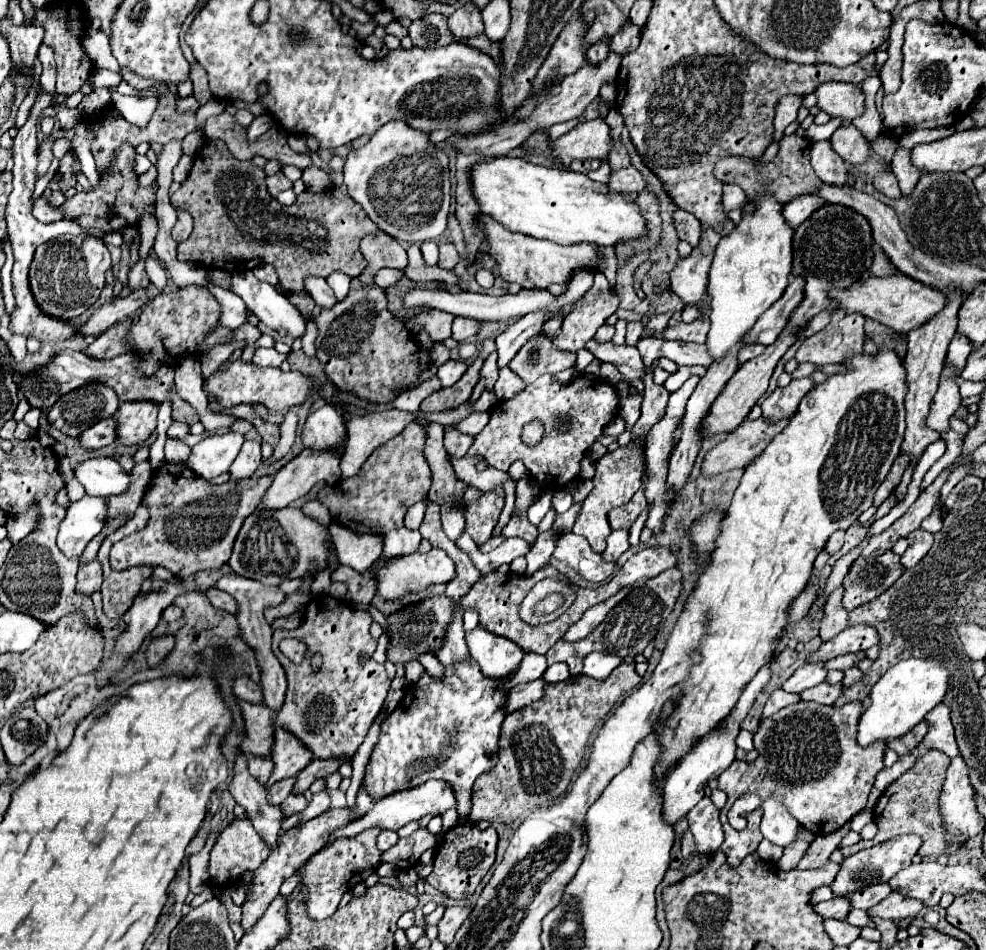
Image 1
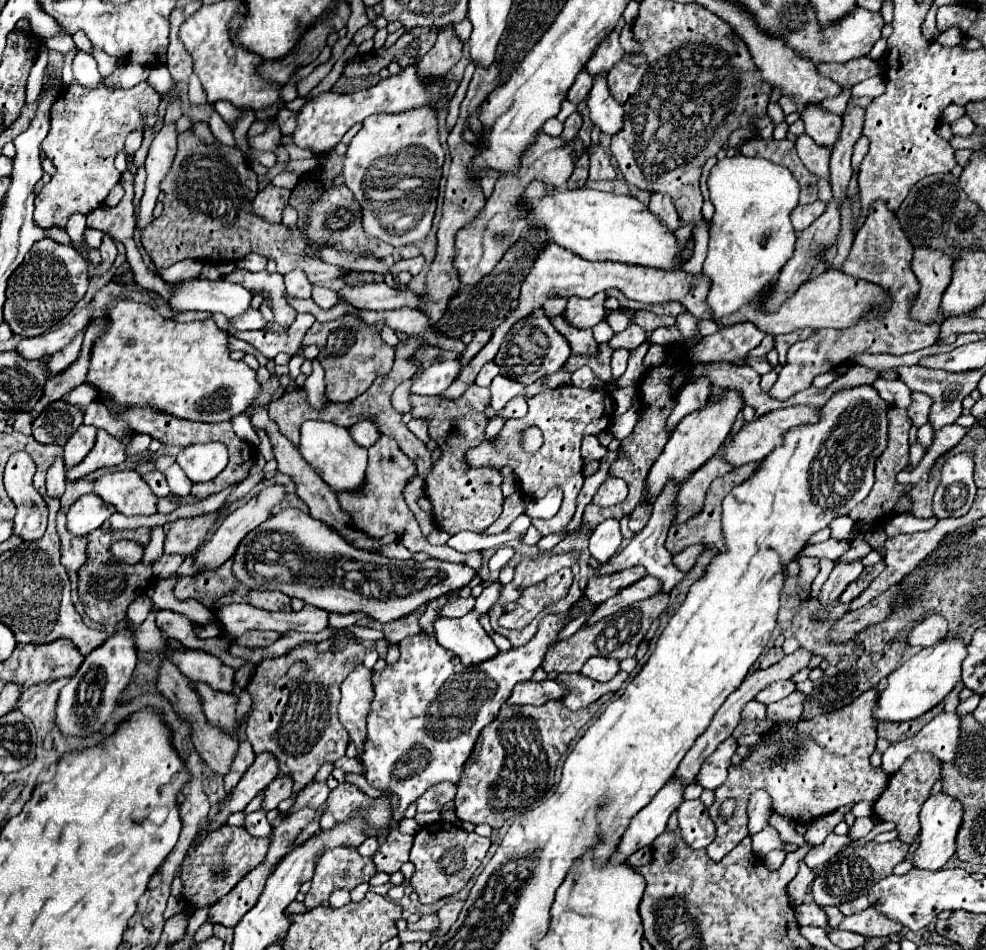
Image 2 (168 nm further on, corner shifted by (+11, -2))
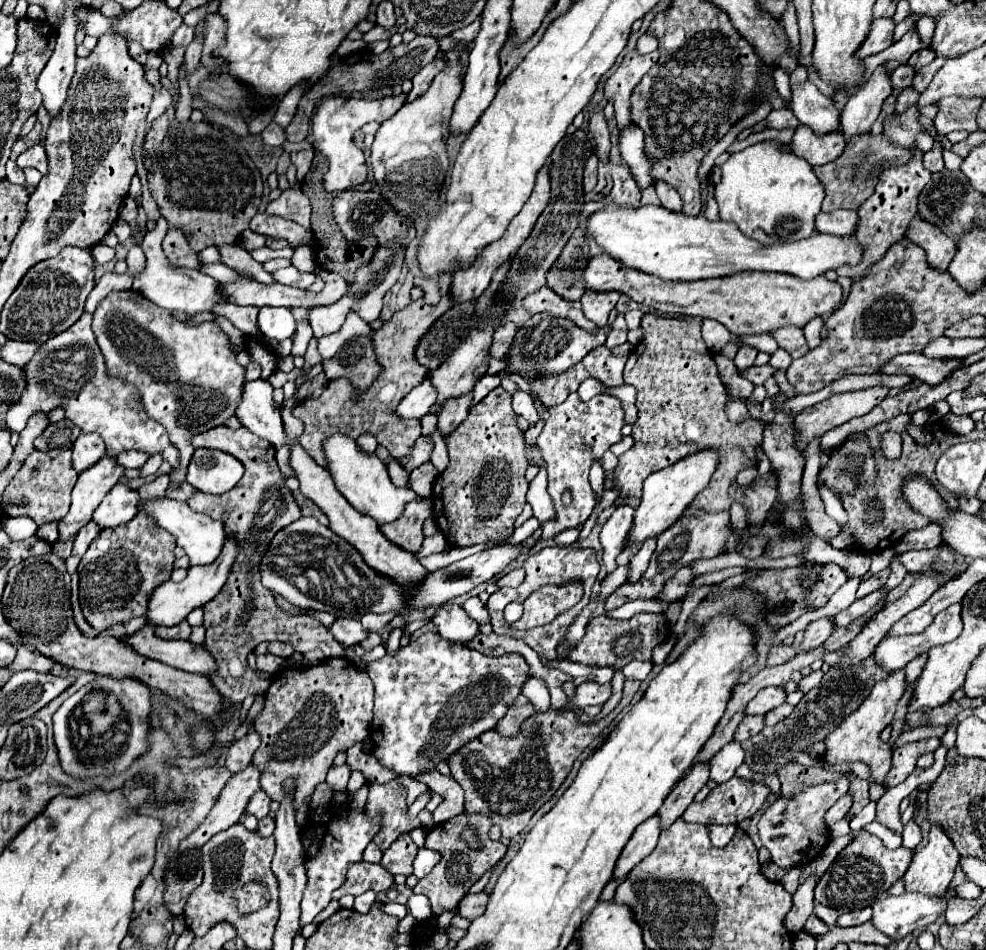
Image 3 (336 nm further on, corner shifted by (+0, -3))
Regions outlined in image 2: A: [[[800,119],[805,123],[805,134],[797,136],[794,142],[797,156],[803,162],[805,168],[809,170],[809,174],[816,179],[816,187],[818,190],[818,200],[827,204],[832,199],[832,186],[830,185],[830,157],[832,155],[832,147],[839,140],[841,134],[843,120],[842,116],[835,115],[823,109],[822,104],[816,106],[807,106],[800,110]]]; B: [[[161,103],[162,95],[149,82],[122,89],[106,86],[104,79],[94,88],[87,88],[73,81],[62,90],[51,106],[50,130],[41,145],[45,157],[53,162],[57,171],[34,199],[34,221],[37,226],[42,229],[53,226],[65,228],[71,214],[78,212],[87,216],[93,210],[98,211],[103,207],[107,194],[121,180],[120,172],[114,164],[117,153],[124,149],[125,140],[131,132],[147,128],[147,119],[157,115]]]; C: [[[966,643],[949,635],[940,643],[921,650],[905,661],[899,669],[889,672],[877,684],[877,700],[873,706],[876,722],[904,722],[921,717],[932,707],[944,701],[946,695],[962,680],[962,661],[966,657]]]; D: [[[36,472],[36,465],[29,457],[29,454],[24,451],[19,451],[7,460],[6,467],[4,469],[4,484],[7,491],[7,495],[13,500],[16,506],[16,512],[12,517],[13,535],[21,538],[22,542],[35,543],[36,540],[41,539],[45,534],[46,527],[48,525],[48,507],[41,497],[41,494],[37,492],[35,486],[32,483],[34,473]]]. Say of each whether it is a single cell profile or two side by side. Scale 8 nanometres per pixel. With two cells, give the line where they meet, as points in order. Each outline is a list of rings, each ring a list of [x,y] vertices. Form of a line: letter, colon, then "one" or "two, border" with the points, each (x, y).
A: two, border (805, 134), (808, 134), (819, 144), (831, 148)
B: one
C: one
D: one

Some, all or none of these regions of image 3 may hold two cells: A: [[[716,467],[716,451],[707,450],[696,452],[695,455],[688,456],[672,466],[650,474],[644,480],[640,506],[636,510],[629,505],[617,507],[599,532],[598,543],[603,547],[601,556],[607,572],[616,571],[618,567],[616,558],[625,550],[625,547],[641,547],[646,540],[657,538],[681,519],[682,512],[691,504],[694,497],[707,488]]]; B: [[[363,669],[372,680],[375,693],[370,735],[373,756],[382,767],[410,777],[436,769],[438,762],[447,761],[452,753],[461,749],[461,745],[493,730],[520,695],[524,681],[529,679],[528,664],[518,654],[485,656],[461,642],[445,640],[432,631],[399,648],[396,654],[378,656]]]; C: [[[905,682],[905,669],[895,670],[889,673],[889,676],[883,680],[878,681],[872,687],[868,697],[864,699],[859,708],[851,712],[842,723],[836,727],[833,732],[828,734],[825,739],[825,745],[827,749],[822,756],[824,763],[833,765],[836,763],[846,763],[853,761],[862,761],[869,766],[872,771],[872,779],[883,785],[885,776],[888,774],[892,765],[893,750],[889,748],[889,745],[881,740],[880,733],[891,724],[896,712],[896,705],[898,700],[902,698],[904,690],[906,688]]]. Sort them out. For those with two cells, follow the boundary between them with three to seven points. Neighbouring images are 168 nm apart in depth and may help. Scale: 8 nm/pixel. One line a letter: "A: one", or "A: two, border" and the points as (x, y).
A: two, border (635, 510), (630, 531), (624, 540), (625, 546)
B: one
C: one

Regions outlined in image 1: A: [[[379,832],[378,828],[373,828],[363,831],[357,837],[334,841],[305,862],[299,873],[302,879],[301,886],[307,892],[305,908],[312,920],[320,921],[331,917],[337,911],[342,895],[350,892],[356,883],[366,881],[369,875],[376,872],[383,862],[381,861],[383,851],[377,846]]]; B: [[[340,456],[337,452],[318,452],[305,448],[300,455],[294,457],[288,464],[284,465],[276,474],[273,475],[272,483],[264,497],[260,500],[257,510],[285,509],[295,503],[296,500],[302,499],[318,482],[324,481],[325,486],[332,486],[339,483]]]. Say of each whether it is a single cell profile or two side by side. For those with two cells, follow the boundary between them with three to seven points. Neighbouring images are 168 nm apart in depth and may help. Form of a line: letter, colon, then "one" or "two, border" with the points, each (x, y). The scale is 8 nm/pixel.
A: one
B: one

